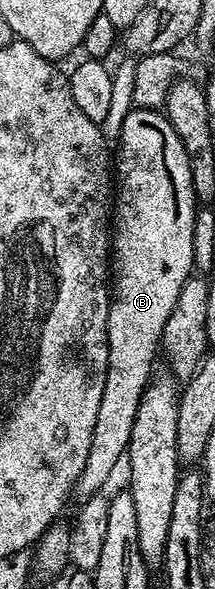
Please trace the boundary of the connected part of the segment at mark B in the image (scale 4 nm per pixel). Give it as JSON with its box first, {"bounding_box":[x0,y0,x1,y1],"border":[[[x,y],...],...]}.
{"bounding_box":[76,108,196,500],"border":[[[141,108],[131,109],[131,114],[127,116],[122,122],[122,135],[119,136],[118,142],[122,145],[122,151],[116,154],[116,197],[112,202],[112,297],[110,300],[110,311],[108,312],[108,372],[106,373],[106,379],[104,380],[104,396],[100,400],[100,412],[96,412],[96,428],[92,428],[92,448],[88,448],[88,460],[84,464],[84,472],[80,472],[78,477],[78,484],[76,487],[76,494],[79,494],[79,499],[85,500],[92,495],[99,493],[103,489],[102,485],[109,480],[114,474],[114,469],[118,466],[118,461],[127,457],[130,449],[130,437],[132,436],[132,424],[136,424],[136,408],[140,408],[140,400],[144,396],[147,386],[152,381],[152,373],[150,369],[154,366],[154,353],[159,353],[160,343],[162,340],[162,333],[164,332],[164,324],[168,321],[168,316],[172,313],[172,308],[176,305],[176,300],[179,299],[180,290],[184,287],[185,282],[192,277],[192,271],[194,270],[194,257],[192,256],[192,224],[194,223],[194,211],[196,209],[196,199],[194,196],[194,189],[192,188],[192,168],[190,167],[190,161],[188,160],[188,152],[184,152],[184,144],[180,144],[180,136],[176,136],[176,128],[172,128],[172,124],[167,120],[165,113],[162,110],[144,110]]]}

